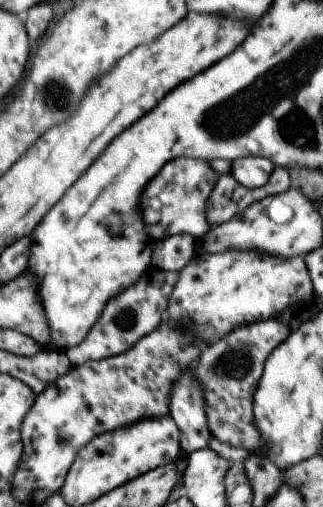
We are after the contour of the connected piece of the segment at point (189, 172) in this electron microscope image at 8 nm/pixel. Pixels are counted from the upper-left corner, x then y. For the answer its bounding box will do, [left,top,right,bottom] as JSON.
[141,156,218,241]

